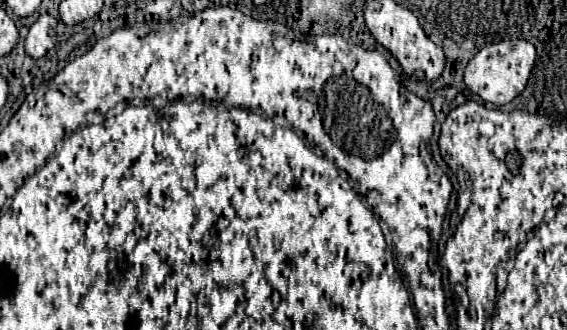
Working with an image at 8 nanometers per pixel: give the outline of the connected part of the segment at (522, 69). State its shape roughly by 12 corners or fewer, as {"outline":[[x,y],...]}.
{"outline":[[525,40],[481,48],[465,84],[485,102],[525,90],[535,48]]}

